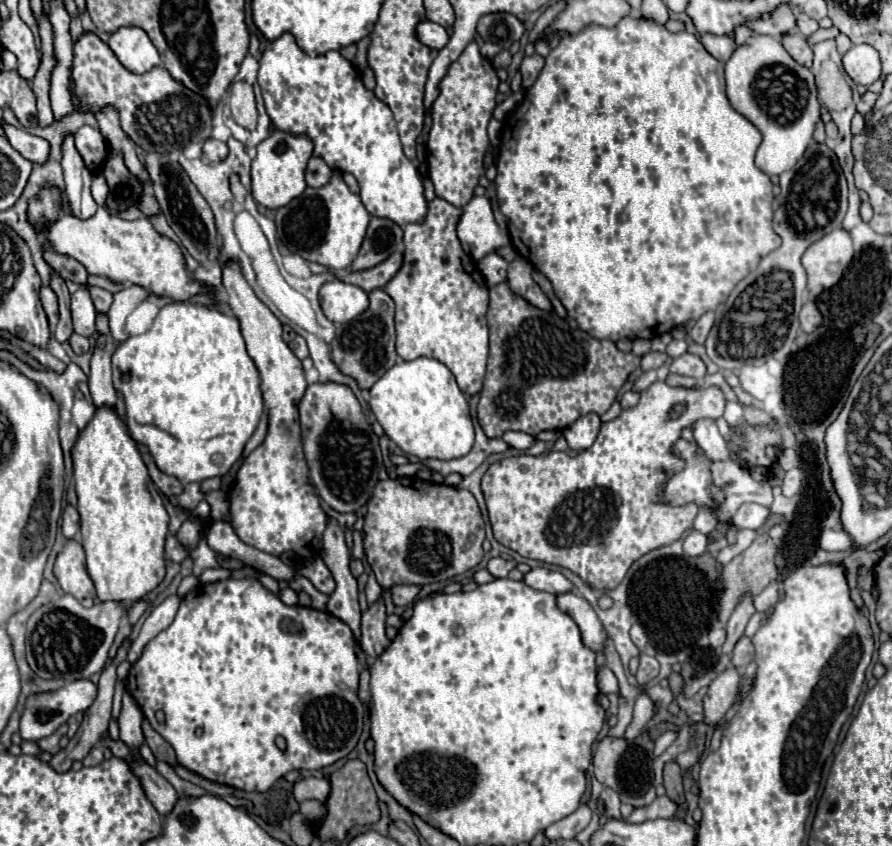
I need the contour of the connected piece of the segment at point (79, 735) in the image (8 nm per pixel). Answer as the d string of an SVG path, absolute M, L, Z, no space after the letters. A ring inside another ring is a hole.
M126 638L122 642L122 646L118 648L116 656L112 658L112 662L102 670L100 680L98 680L98 696L92 702L92 706L86 710L84 720L76 732L76 736L68 742L68 746L64 750L60 750L54 758L52 758L52 768L56 768L58 772L66 772L70 770L74 760L84 760L84 756L94 748L96 740L100 740L100 732L108 730L108 722L112 716L112 696L114 696L114 684L116 684L116 668L120 662L126 660L126 654L130 650L130 638Z

